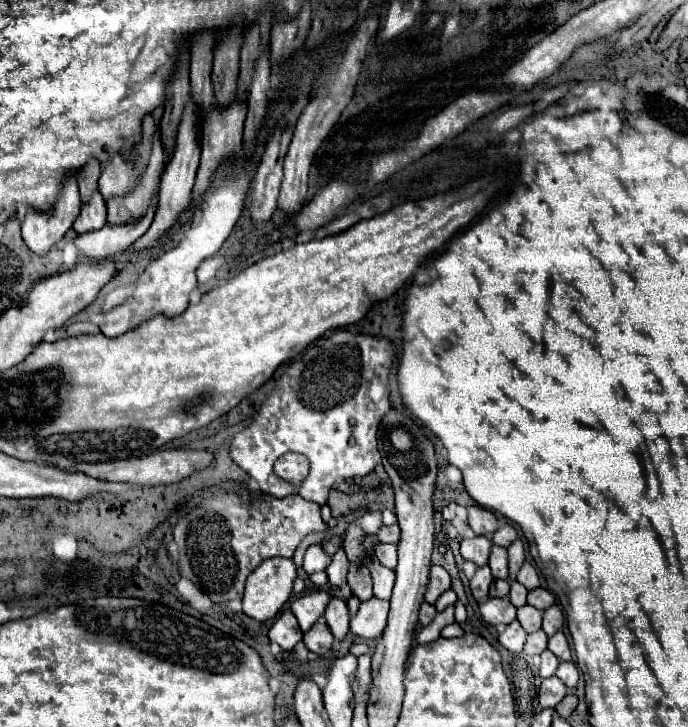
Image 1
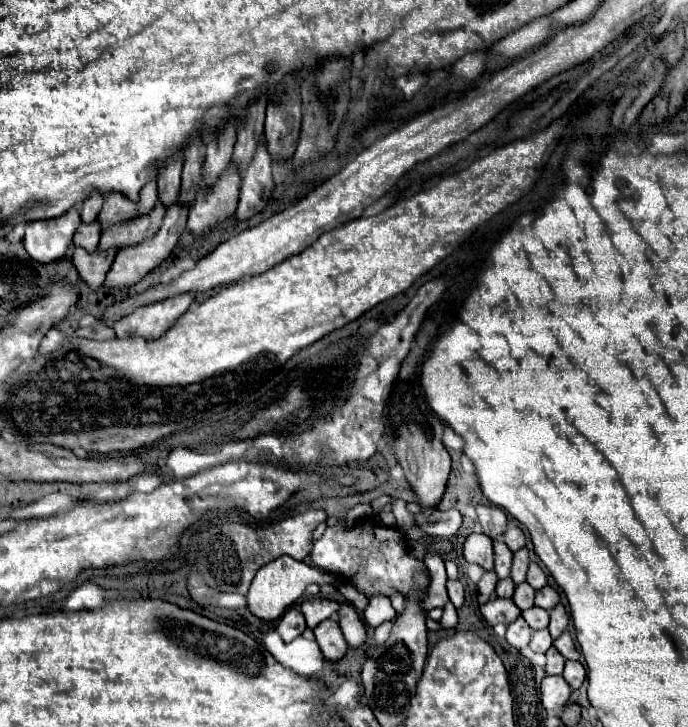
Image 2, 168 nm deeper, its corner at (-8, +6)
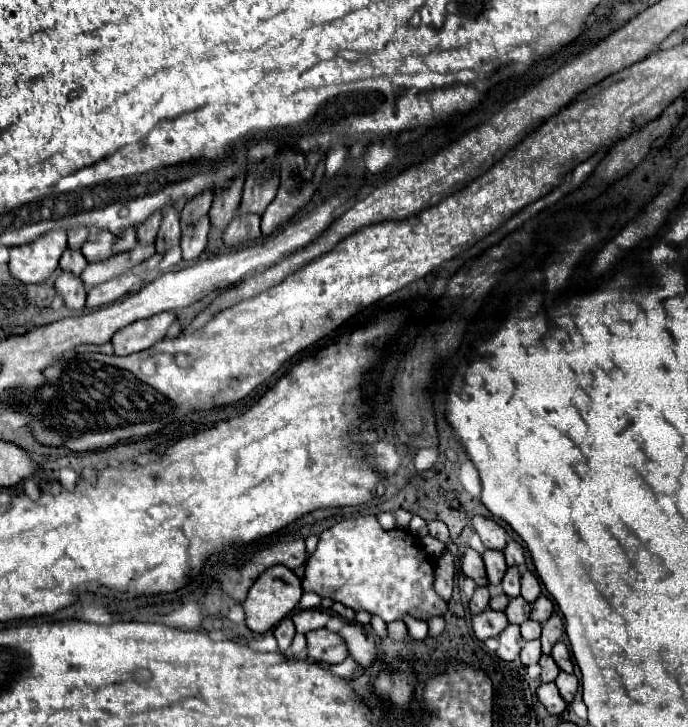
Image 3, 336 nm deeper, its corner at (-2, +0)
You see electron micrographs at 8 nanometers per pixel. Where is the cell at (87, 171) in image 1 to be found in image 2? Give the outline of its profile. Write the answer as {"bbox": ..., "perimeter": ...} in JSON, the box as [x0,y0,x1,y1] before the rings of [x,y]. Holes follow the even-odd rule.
{"bbox":[81,191,103,221],"perimeter":[[[95,191],[93,195],[89,195],[89,197],[83,201],[83,205],[81,205],[81,219],[83,219],[83,221],[93,221],[93,219],[99,215],[101,205],[103,205],[103,195]]]}

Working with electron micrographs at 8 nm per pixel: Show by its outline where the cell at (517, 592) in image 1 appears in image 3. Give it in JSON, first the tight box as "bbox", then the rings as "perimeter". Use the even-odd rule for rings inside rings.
{"bbox":[505,597,531,625],"perimeter":[[[515,597],[515,599],[509,601],[509,605],[505,609],[505,615],[507,615],[509,623],[521,625],[523,621],[529,619],[529,611],[531,611],[531,605],[523,597]]]}

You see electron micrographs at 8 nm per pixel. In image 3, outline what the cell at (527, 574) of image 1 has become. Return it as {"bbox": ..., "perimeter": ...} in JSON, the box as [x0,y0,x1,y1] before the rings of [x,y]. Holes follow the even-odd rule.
{"bbox":[521,571,541,603],"perimeter":[[[525,571],[523,577],[521,577],[521,597],[527,603],[533,603],[539,595],[541,595],[541,583],[539,583],[539,579],[531,571]]]}

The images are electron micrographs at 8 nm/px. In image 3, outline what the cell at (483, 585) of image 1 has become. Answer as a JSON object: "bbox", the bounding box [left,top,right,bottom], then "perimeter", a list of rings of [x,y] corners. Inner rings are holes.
{"bbox":[469,587,489,613],"perimeter":[[[477,587],[475,589],[475,595],[471,597],[469,601],[469,609],[471,613],[479,613],[479,611],[485,611],[487,609],[487,603],[489,603],[489,593],[487,593],[487,587]]]}

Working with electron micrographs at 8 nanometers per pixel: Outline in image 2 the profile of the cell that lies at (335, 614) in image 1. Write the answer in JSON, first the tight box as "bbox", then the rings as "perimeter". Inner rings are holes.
{"bbox":[337,603,367,647],"perimeter":[[[343,603],[339,613],[337,613],[337,619],[339,619],[339,627],[341,627],[343,635],[345,635],[345,641],[351,647],[359,647],[359,645],[365,643],[367,631],[365,631],[365,625],[361,623],[361,617],[357,615],[353,605]]]}

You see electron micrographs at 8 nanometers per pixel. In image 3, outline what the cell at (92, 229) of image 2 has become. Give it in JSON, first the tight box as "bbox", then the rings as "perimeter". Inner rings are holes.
{"bbox":[59,249,87,275],"perimeter":[[[65,249],[63,255],[61,255],[61,261],[59,261],[59,267],[63,271],[73,273],[73,275],[81,275],[85,265],[87,265],[87,261],[85,261],[83,253],[81,251],[73,251],[73,249]]]}

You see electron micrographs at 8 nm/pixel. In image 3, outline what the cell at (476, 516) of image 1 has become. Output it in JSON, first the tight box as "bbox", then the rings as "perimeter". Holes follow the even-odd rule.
{"bbox":[473,517,507,551],"perimeter":[[[473,517],[473,527],[479,533],[483,545],[487,549],[497,549],[501,551],[507,545],[507,533],[501,525],[497,525],[493,519],[485,517]]]}

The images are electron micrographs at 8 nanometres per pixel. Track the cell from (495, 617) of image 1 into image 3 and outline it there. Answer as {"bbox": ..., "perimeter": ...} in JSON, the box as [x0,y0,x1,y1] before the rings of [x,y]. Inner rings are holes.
{"bbox":[471,609,509,641],"perimeter":[[[485,609],[477,615],[473,615],[473,621],[471,621],[473,633],[479,641],[487,641],[491,637],[497,637],[507,625],[509,625],[509,621],[507,621],[505,613],[493,611],[493,609]]]}

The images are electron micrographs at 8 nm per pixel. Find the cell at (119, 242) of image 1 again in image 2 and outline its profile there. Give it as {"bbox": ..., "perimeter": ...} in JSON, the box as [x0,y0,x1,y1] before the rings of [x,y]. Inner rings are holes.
{"bbox":[71,247,117,289],"perimeter":[[[75,247],[71,259],[73,259],[77,271],[81,273],[81,277],[87,281],[87,285],[91,289],[99,289],[105,281],[105,275],[107,275],[113,259],[115,259],[115,253],[117,253],[117,247],[111,247],[107,251],[95,249],[93,253],[87,253],[85,249]]]}

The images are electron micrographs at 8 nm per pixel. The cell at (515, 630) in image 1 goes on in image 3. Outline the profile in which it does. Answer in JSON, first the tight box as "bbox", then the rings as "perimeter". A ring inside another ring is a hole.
{"bbox":[497,625,521,661],"perimeter":[[[509,625],[501,635],[499,635],[499,649],[497,655],[503,661],[515,661],[521,651],[521,633],[519,625]]]}

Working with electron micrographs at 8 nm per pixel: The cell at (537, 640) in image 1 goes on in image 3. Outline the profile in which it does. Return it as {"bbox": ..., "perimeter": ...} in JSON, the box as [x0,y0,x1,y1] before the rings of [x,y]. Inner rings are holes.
{"bbox":[521,641,541,665],"perimeter":[[[527,641],[521,649],[521,663],[529,665],[529,663],[537,663],[541,657],[541,643],[539,641]]]}

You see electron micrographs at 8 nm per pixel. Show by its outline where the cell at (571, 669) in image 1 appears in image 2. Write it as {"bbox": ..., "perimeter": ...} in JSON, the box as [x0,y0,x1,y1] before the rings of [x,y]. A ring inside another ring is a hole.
{"bbox":[563,661,585,689],"perimeter":[[[567,661],[563,677],[573,689],[579,689],[581,683],[585,681],[585,667],[579,661]]]}

